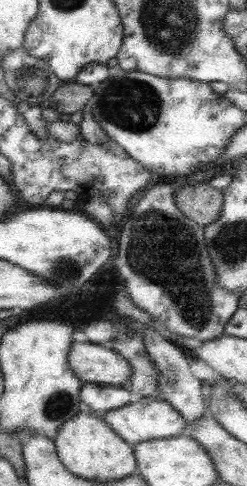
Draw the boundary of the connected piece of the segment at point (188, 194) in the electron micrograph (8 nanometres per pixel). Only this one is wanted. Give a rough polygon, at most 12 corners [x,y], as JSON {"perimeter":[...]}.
{"perimeter":[[205,183],[185,185],[175,205],[205,227],[219,219],[223,193]]}

